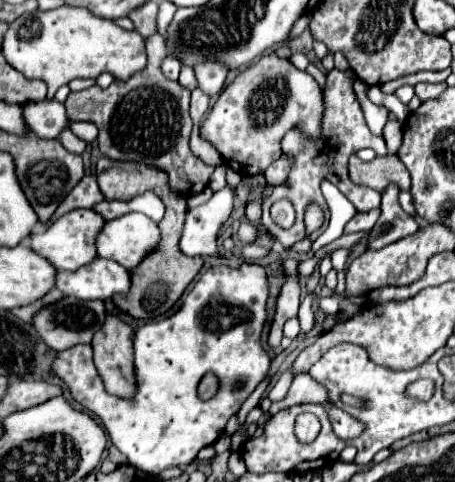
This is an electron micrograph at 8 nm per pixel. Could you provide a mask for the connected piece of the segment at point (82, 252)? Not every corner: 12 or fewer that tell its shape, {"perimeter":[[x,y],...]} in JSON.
{"perimeter":[[72,210],[30,248],[56,270],[78,270],[96,258],[104,218]]}

